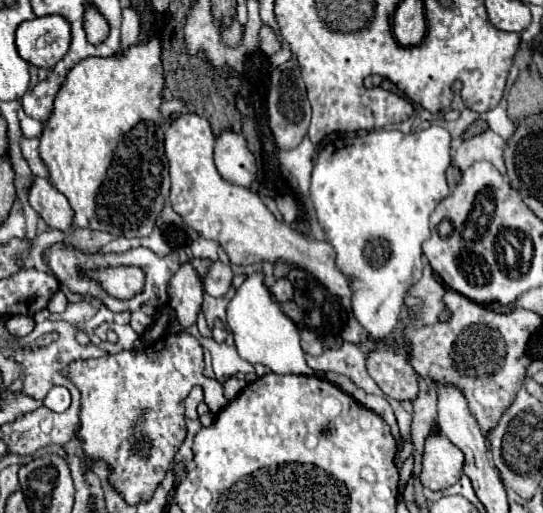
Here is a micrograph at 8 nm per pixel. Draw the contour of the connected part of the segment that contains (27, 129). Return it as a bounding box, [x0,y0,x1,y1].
[20,118,43,137]

